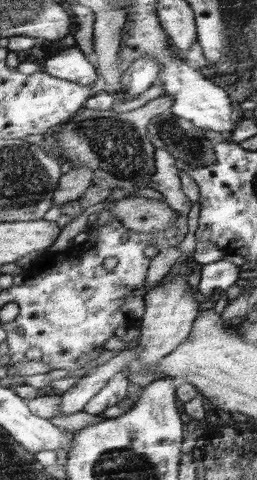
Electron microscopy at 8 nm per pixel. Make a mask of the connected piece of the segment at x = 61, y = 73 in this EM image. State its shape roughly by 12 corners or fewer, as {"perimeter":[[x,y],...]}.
{"perimeter":[[78,46],[44,58],[47,78],[95,85],[99,75]]}

